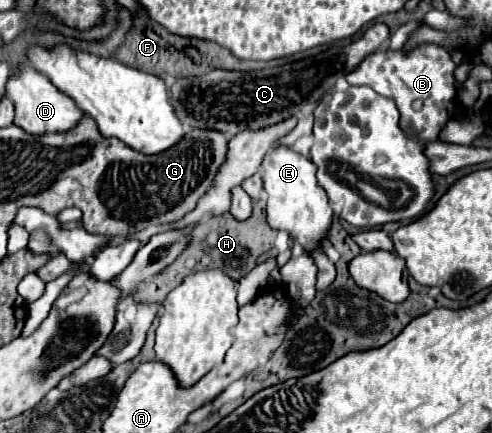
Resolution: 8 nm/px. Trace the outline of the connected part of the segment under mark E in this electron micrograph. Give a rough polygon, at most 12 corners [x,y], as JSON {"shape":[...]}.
{"shape":[[290,146],[262,160],[268,224],[318,248],[332,208]]}

